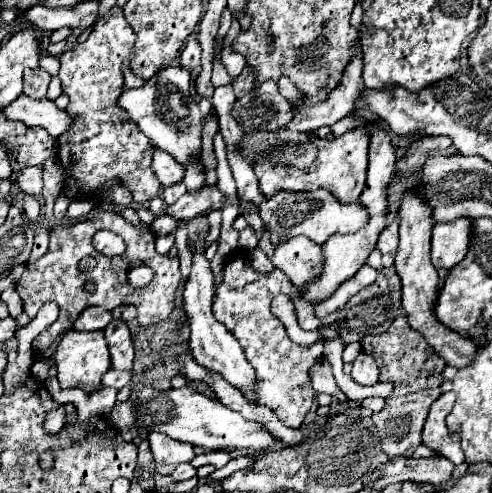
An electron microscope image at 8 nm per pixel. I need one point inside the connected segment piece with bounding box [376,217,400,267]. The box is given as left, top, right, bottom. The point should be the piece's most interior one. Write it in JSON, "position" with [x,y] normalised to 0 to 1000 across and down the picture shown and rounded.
{"position":[789,493]}

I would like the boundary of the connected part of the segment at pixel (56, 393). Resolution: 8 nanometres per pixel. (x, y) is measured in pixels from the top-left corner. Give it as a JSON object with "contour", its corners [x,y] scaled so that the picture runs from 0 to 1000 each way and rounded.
{"contour":[[[102,732],[102,751],[93,769],[93,789],[106,801],[106,809],[114,817],[146,817],[159,830],[159,862],[175,862],[183,854],[183,846],[203,842],[203,846],[220,846],[232,817],[236,817],[236,797],[232,789],[207,789],[195,797],[171,797],[163,789],[126,789],[118,781],[114,769],[114,742],[110,732]]]}

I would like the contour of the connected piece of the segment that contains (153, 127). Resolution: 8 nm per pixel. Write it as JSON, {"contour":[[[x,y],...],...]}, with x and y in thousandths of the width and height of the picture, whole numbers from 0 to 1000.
{"contour":[[[354,132],[325,140],[305,164],[297,164],[297,172],[256,181],[244,193],[240,213],[260,225],[264,241],[289,262],[289,270],[297,270],[309,294],[346,310],[366,335],[378,339],[390,327],[411,331],[411,233],[386,185],[386,148],[378,140]]]}

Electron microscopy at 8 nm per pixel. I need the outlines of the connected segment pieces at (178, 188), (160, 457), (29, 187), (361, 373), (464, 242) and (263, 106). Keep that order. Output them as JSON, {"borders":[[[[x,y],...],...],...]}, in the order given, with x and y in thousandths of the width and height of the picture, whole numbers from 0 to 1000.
{"borders":[[[[366,371],[366,375],[354,375],[354,379],[329,383],[329,404],[337,408],[337,416],[350,416],[350,412],[358,412],[374,391],[378,391],[378,379],[374,379],[374,371]]],[[[305,874],[301,895],[305,895],[305,915],[313,923],[313,935],[317,935],[321,963],[346,963],[362,939],[390,935],[394,927],[390,903],[350,895],[346,886],[333,886],[333,878]]],[[[57,339],[41,347],[41,383],[53,396],[81,396],[85,391],[85,339]]],[[[732,716],[715,744],[715,769],[736,781],[756,781],[760,773],[768,773],[764,732],[756,732],[756,724],[748,724],[744,716]]],[[[927,444],[882,456],[878,465],[878,533],[886,546],[919,546],[951,513],[963,452],[951,444]]],[[[537,164],[492,201],[480,201],[472,233],[492,266],[512,270],[581,258],[585,245],[593,245],[598,225],[589,209],[569,193],[561,164]]]]}

